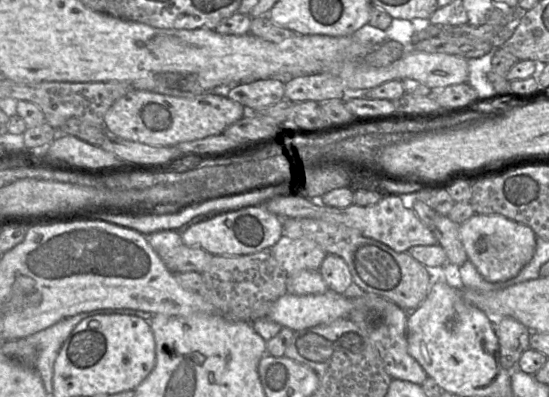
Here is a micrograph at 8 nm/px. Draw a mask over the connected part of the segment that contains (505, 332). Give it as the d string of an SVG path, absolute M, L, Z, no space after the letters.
M506 316L493 319L495 333L500 347L500 360L502 365L512 370L523 351L530 348L531 331L516 319Z

